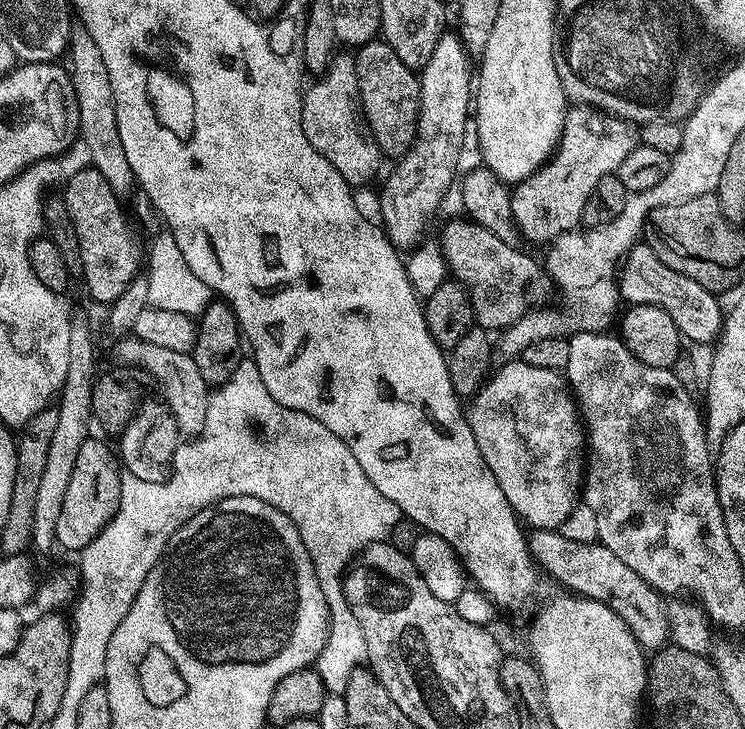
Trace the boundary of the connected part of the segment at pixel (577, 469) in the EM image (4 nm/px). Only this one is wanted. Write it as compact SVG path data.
M512 358L504 363L508 364L502 365L501 368L499 365L489 375L483 388L471 397L469 404L472 405L467 405L466 408L470 430L474 430L474 442L478 442L478 450L482 450L482 458L486 458L486 466L490 466L490 474L498 478L498 486L502 486L502 494L506 494L506 502L510 502L517 517L532 530L558 530L570 518L582 496L582 481L586 471L586 429L582 423L580 409L576 406L573 389L568 389L567 382L563 380L565 377L561 373L554 370L541 370L539 366L530 366L525 360L519 358Z

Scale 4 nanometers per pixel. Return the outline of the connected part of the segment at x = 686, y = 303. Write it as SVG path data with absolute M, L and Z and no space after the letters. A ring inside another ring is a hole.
M647 242L633 244L623 257L618 268L618 292L623 299L624 296L628 299L629 305L649 304L666 310L666 314L674 318L674 326L678 326L681 337L692 344L711 345L724 327L726 312L719 306L717 293L698 286L694 278L686 278L686 274L666 266Z

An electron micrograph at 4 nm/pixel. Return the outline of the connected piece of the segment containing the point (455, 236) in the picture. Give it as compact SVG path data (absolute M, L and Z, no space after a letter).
M466 218L451 220L454 221L445 228L442 242L440 241L444 261L448 265L449 273L467 288L468 295L472 298L474 320L479 327L485 330L503 330L547 305L544 303L547 302L552 290L554 291L554 281L542 267L541 261L539 264L534 257L522 252L520 247L502 242L502 238L490 234L490 230L486 230L481 224L473 224Z

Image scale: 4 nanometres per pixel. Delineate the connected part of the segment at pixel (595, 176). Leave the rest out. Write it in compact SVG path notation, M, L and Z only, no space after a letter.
M569 107L564 114L564 129L560 132L552 155L538 170L534 170L534 174L530 174L511 189L512 216L516 219L519 233L530 240L552 242L564 232L579 229L582 210L586 210L586 201L590 199L594 186L598 186L604 176L615 174L622 166L622 158L626 158L626 154L630 154L630 150L637 146L638 132L629 121L622 120L619 116L611 116L609 112L602 112L599 108Z

